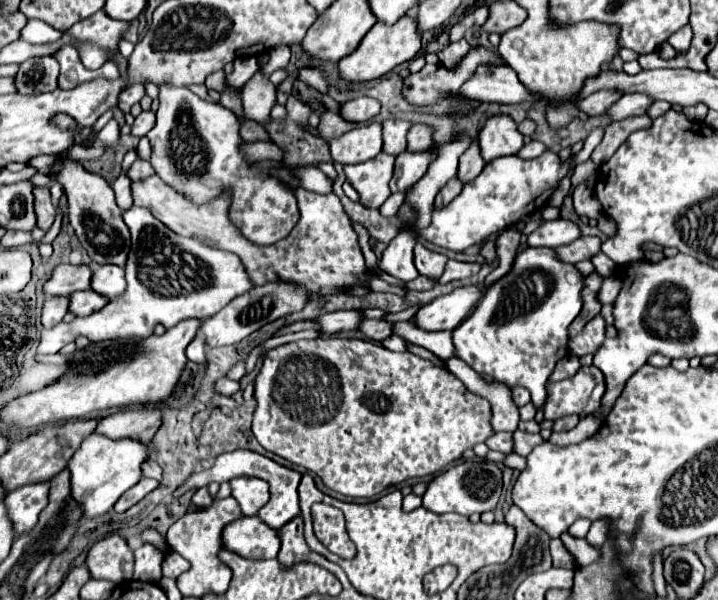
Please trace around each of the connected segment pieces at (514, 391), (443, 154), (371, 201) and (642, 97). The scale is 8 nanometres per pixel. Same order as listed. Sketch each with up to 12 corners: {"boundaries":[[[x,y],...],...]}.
{"boundaries":[[[509,387],[513,403],[523,407],[529,403],[525,387]],[[459,135],[437,149],[427,173],[405,193],[427,227],[437,191],[457,175],[471,145]],[[381,151],[345,165],[361,205],[379,209],[391,195],[395,157]],[[627,93],[607,113],[613,121],[647,113],[645,93]]]}

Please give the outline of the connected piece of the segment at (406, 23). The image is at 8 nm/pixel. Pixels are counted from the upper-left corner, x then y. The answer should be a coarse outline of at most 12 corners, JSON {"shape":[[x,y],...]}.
{"shape":[[417,19],[375,23],[339,61],[345,81],[371,81],[421,49]]}

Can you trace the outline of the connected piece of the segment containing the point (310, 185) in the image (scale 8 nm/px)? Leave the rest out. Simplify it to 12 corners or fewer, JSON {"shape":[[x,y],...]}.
{"shape":[[297,169],[303,187],[331,193],[331,179],[321,169]]}

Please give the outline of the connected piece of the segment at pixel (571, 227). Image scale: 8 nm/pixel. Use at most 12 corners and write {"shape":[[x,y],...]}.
{"shape":[[567,219],[545,221],[529,247],[559,247],[579,239]]}

